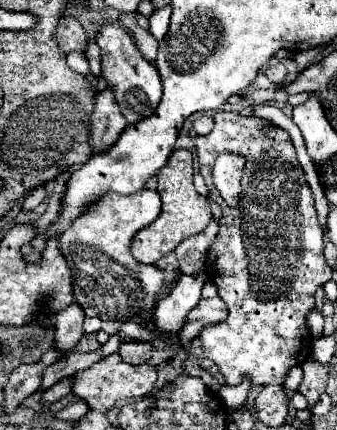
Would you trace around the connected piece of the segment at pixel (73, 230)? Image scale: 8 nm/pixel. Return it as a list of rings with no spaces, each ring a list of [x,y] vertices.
[[[142,189],[132,195],[104,193],[74,219],[70,229],[60,233],[60,249],[72,271],[74,301],[86,317],[98,317],[102,321],[140,321],[152,313],[158,291],[164,285],[164,273],[154,265],[140,265],[130,253],[130,241],[138,233],[138,225],[150,225],[158,215],[158,191]]]

